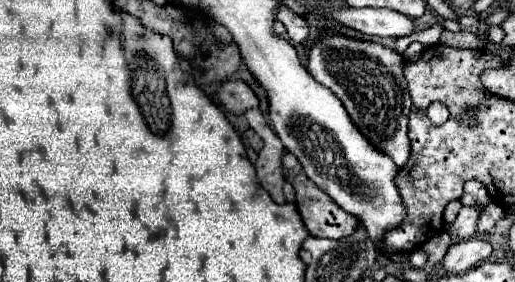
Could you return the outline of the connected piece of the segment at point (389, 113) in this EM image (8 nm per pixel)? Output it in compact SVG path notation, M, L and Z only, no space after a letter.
M325 32L317 44L313 44L307 58L309 74L327 86L347 108L357 128L367 140L389 154L399 166L409 158L409 136L407 136L407 114L411 110L411 96L403 76L403 56L375 42L361 42L345 38L341 34Z

